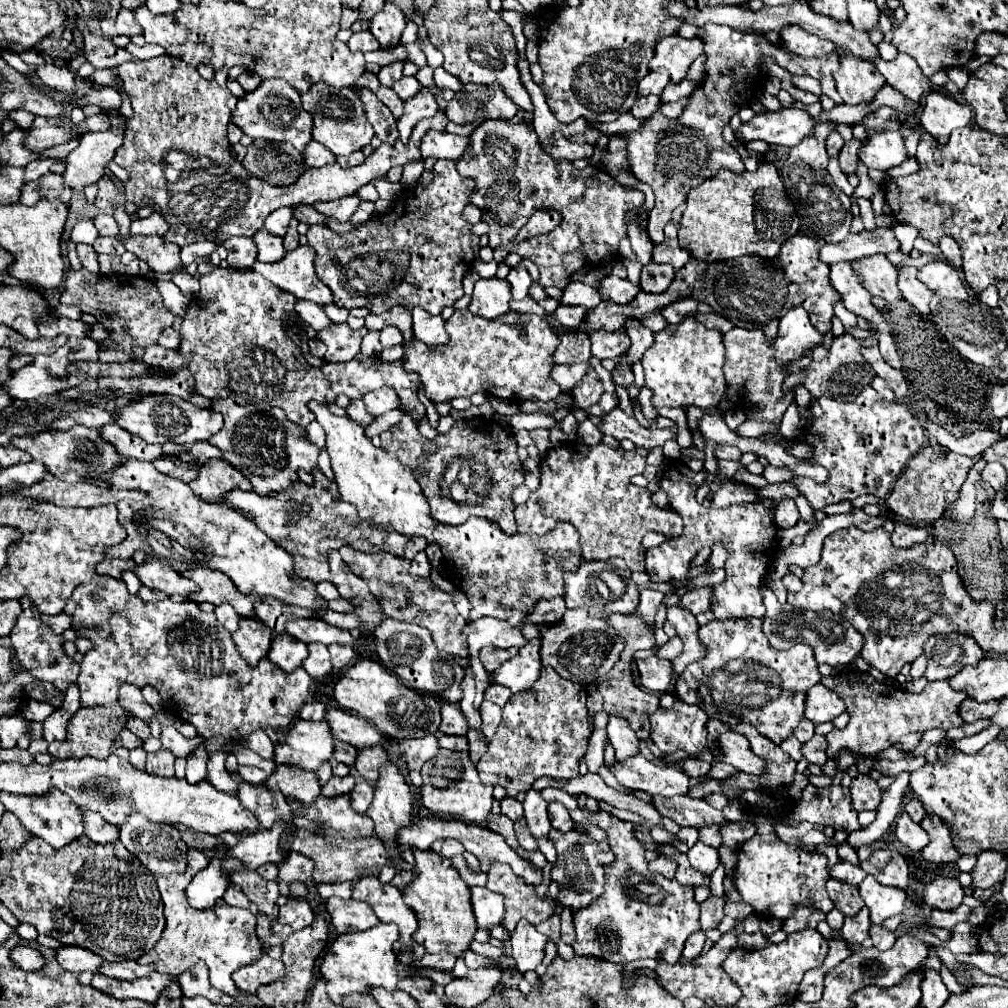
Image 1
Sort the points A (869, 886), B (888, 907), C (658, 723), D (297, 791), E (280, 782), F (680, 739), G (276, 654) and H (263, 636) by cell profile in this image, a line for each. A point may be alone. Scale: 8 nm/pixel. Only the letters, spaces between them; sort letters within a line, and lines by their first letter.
A B
C F
D E
G
H

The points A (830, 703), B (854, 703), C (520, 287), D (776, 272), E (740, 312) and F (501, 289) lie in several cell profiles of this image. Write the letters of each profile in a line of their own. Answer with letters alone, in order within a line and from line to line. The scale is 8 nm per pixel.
A
B
C
D E
F

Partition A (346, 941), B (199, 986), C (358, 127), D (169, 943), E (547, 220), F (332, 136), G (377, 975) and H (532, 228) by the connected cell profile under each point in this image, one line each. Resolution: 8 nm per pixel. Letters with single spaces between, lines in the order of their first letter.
A G
B
C F
D
E H

